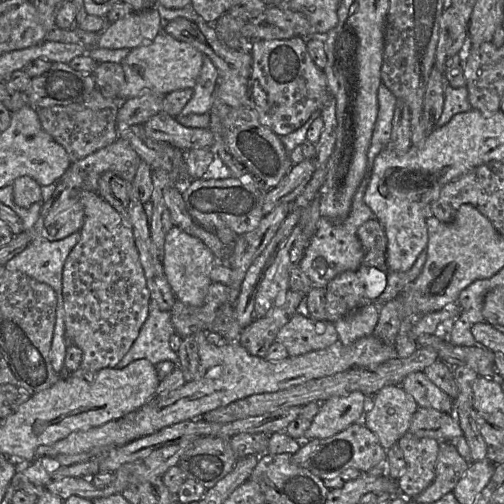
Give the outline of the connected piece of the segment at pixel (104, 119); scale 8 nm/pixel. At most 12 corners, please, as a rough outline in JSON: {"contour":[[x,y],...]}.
{"contour":[[120,101],[36,109],[71,163],[118,138]]}

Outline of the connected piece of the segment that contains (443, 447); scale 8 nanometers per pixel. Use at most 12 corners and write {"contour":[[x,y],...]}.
{"contour":[[440,443],[435,477],[418,503],[452,493],[469,464],[452,443]]}

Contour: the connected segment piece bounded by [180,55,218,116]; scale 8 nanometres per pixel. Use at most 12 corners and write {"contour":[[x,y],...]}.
{"contour":[[204,55],[193,95],[180,115],[209,113],[218,72]]}

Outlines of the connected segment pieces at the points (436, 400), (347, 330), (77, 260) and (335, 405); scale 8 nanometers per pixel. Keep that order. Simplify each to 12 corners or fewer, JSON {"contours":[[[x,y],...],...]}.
{"contours":[[[423,372],[400,386],[420,408],[449,414],[454,400]],[[366,304],[334,323],[339,341],[350,345],[372,335],[380,307]],[[83,190],[63,269],[70,374],[116,368],[151,297],[133,232]],[[360,391],[321,402],[303,441],[330,438],[361,421]]]}

